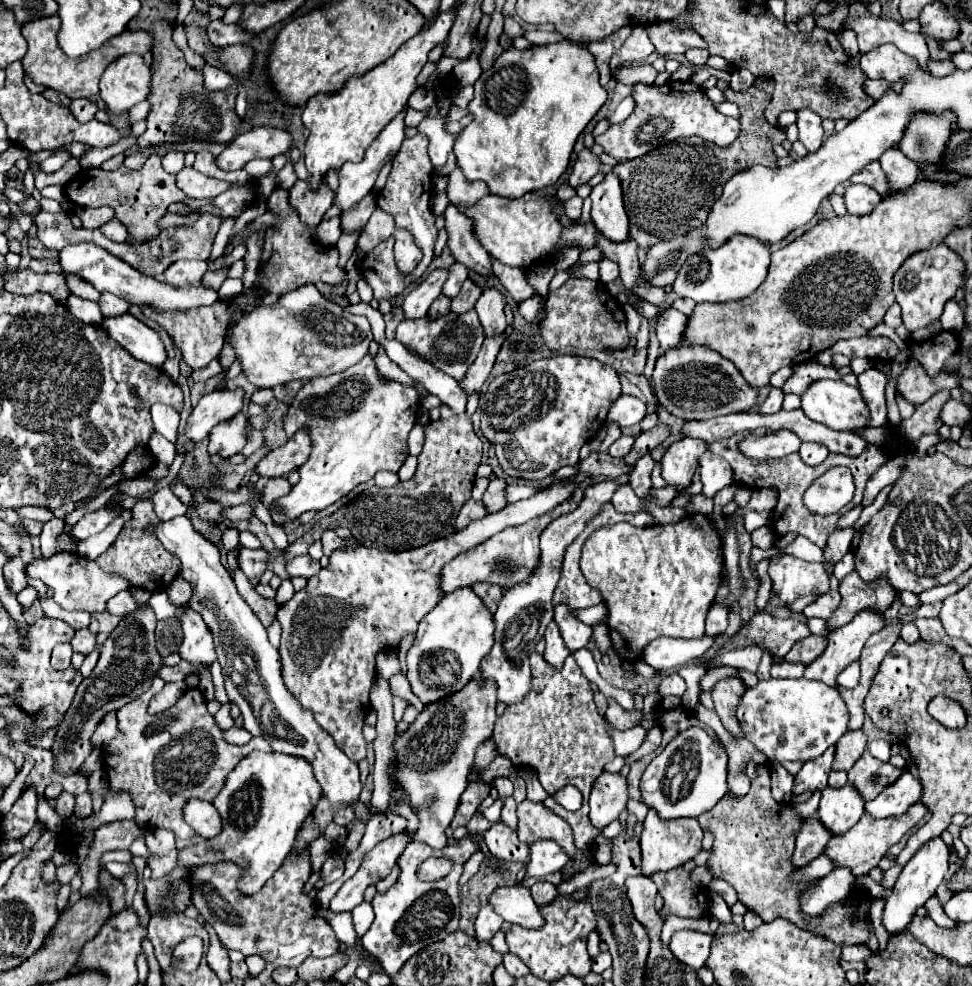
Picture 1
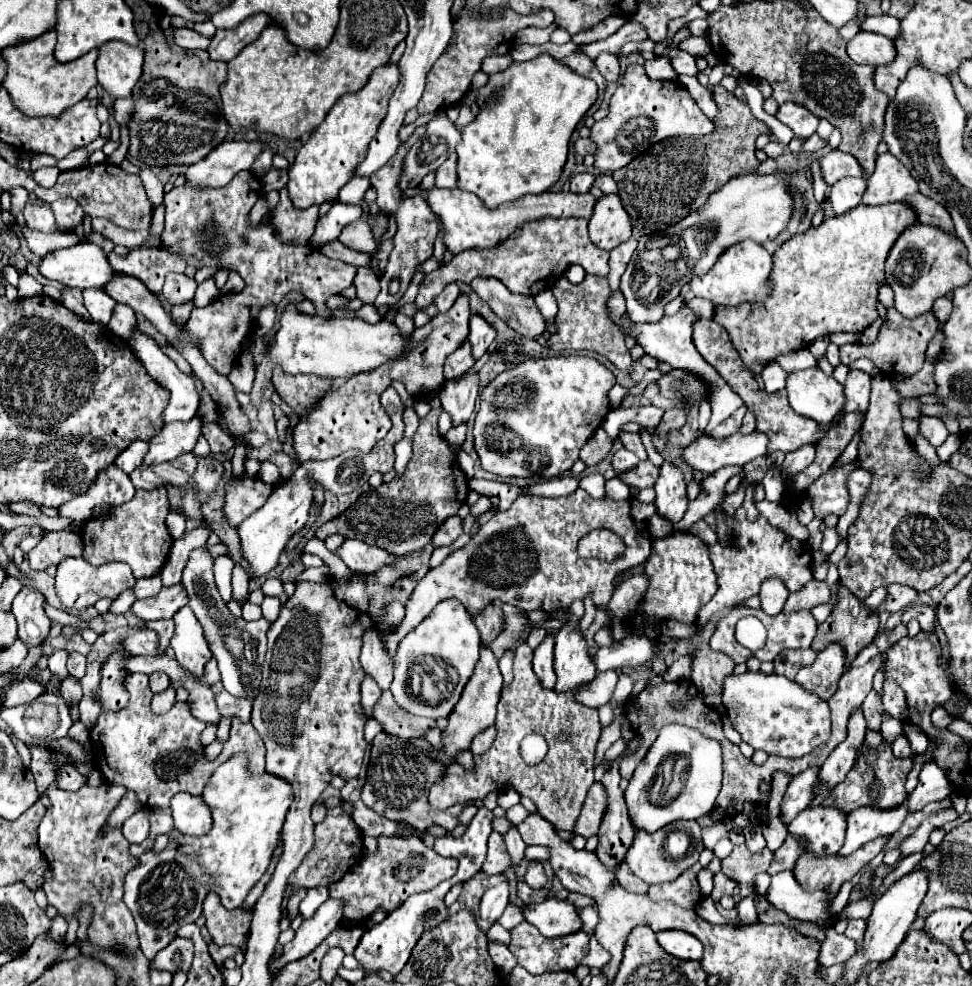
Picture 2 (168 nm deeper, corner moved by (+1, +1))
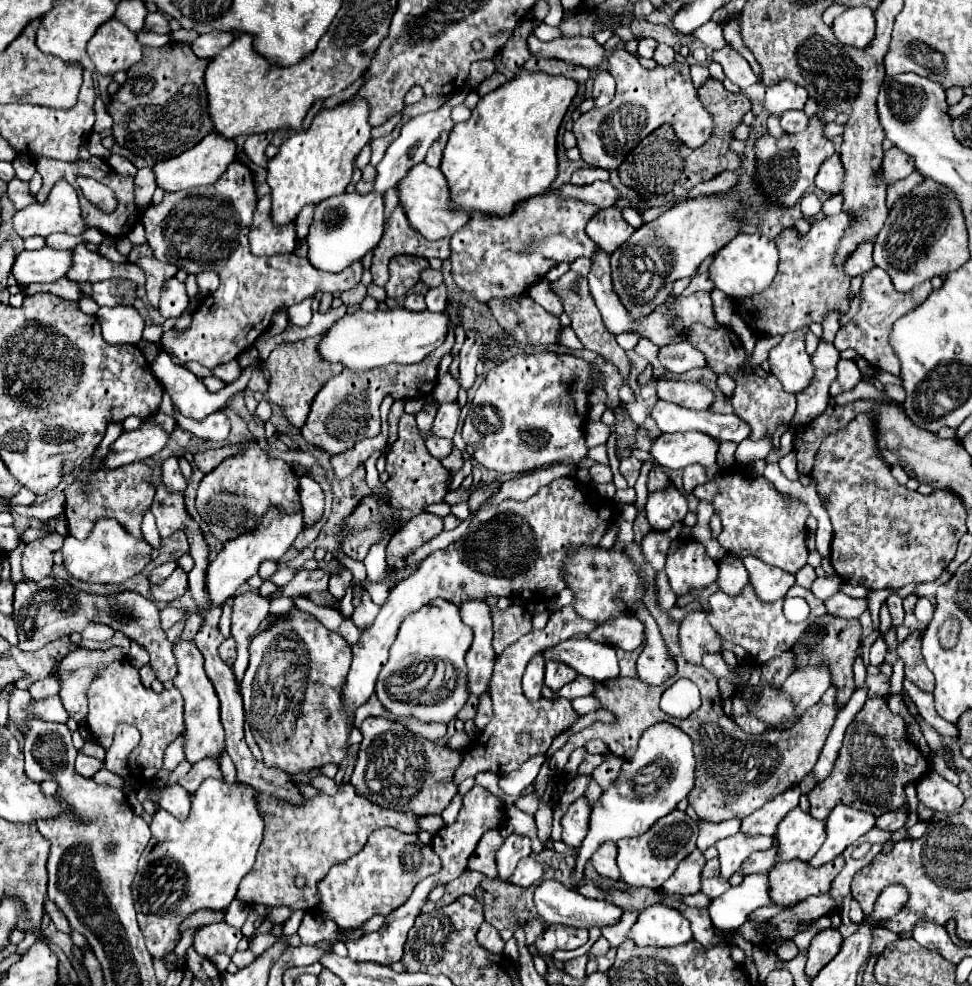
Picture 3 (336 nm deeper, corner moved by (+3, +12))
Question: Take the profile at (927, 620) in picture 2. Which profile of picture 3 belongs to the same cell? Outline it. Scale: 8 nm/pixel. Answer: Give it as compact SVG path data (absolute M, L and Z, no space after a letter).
M891 594L887 598L887 608L891 612L893 626L901 626L901 622L903 622L903 598L899 594Z

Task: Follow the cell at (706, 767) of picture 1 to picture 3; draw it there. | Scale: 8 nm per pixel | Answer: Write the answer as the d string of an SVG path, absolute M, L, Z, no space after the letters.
M653 724L641 736L633 760L623 762L619 778L609 786L609 790L601 794L599 802L591 802L589 832L581 844L573 878L577 878L577 882L585 878L585 864L603 842L641 836L653 826L653 822L673 812L675 806L695 788L695 768L697 760L693 752L693 740L689 740L681 728L675 728L675 724Z

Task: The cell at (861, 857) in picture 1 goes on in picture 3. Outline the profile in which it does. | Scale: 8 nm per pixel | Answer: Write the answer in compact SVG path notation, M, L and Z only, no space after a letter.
M843 854L823 864L819 868L809 868L809 862L803 860L789 860L785 864L777 864L771 870L771 898L775 904L789 906L805 900L813 894L829 892L831 882L843 870L845 858Z

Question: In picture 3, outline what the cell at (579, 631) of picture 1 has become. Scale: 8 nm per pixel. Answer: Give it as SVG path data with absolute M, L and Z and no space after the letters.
M549 660L547 668L545 668L545 686L549 686L551 690L561 690L561 686L565 686L567 682L575 680L577 672L573 672L573 668L569 668L567 664L557 664L557 660Z

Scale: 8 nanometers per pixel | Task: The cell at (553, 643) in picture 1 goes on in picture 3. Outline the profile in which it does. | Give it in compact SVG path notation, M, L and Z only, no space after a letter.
M535 654L531 662L525 668L523 674L523 692L529 700L539 700L541 698L541 688L545 680L545 658L543 654Z

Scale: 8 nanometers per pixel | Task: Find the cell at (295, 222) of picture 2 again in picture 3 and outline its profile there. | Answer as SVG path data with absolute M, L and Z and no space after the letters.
M261 196L257 202L253 226L249 232L251 252L257 256L271 256L281 252L293 252L297 244L295 234L295 222L289 222L285 226L273 224L271 212L271 196Z

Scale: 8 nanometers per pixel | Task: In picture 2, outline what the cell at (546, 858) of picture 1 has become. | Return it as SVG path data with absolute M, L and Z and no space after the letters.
M531 863L527 873L525 873L525 883L531 887L531 889L545 889L549 885L547 881L547 875L543 871L543 865L541 863Z

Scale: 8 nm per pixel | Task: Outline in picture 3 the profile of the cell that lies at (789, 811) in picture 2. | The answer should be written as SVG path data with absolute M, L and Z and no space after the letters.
M795 784L793 788L787 788L785 792L771 798L767 804L763 804L759 810L743 818L741 832L747 834L767 834L773 836L777 832L777 824L783 820L783 816L799 804L801 788Z

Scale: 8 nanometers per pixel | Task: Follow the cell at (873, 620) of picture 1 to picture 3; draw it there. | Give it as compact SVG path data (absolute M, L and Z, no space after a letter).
M825 662L817 666L805 666L797 668L785 682L783 692L787 692L793 698L793 704L797 704L797 712L803 714L809 706L817 704L823 692L831 686L829 666Z

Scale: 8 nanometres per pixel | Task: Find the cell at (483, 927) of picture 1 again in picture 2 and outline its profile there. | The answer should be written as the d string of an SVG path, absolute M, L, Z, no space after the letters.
M505 881L485 891L481 899L481 917L495 923L503 913L503 909L507 907L507 903L509 903L509 883Z

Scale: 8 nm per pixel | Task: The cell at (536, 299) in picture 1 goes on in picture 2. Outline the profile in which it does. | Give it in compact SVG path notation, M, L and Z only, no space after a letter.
M477 279L471 287L515 333L529 339L537 339L545 333L545 319L533 297L511 295L511 291L507 291L497 279Z

